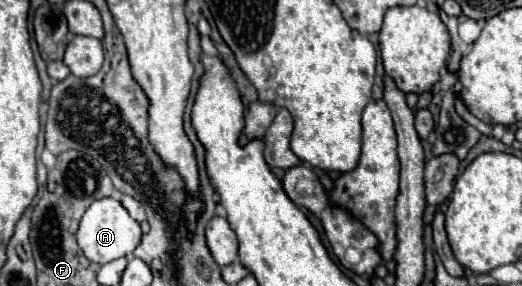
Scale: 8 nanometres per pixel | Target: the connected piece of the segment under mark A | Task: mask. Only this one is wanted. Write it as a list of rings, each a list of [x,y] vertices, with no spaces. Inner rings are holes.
[[[102,197],[98,201],[94,201],[86,213],[82,215],[82,221],[80,221],[80,227],[76,234],[76,240],[80,249],[84,251],[84,255],[94,261],[94,263],[108,263],[108,261],[114,261],[118,257],[132,257],[134,249],[138,247],[140,243],[140,225],[128,215],[128,211],[124,209],[124,205],[114,199],[114,197]]]

